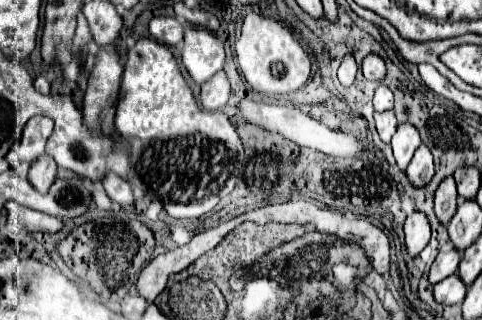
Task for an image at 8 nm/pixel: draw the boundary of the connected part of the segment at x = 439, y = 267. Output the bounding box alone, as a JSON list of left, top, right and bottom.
[429,246,461,284]

